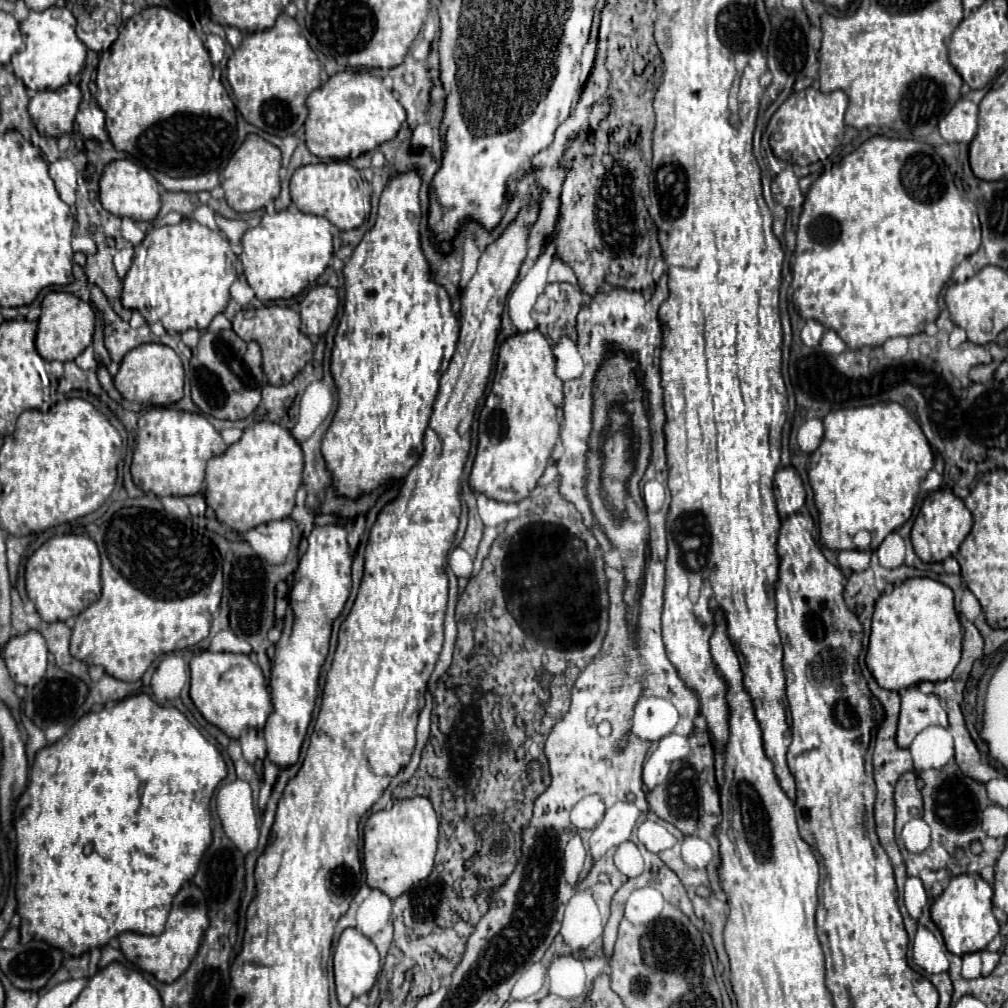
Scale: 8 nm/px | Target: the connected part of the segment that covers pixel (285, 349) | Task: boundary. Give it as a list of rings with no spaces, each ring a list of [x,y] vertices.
[[[261,306],[237,312],[233,318],[233,330],[245,342],[255,340],[263,352],[263,372],[273,386],[281,386],[293,380],[293,376],[313,358],[313,344],[301,332],[301,316],[291,308],[281,306]]]

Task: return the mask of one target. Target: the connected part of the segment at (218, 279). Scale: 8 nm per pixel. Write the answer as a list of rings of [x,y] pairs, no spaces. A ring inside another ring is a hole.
[[[183,218],[175,226],[159,226],[147,232],[145,240],[134,248],[134,260],[125,280],[121,302],[129,310],[141,312],[147,324],[161,322],[165,330],[185,332],[189,328],[205,330],[215,314],[223,312],[229,302],[229,286],[237,280],[235,268],[237,256],[231,250],[231,244],[223,240],[221,232],[209,230],[197,220]]]

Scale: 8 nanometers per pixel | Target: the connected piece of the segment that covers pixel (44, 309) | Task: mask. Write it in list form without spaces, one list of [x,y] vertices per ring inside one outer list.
[[[49,292],[41,302],[41,318],[35,348],[49,362],[75,360],[91,344],[93,326],[95,326],[95,312],[89,302],[83,302],[79,296],[69,292]]]

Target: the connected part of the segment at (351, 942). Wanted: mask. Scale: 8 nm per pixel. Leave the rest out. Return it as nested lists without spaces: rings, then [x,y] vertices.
[[[347,928],[341,934],[333,952],[333,962],[337,998],[343,1006],[371,990],[381,966],[375,944],[355,928]]]

